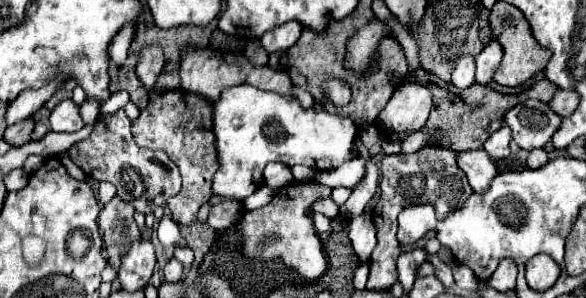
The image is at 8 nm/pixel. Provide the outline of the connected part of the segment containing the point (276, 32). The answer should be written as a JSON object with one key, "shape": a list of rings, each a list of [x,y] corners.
{"shape":[[[287,21],[263,35],[263,47],[267,53],[277,53],[277,51],[287,51],[291,45],[297,43],[301,37],[303,25],[299,21]]]}

